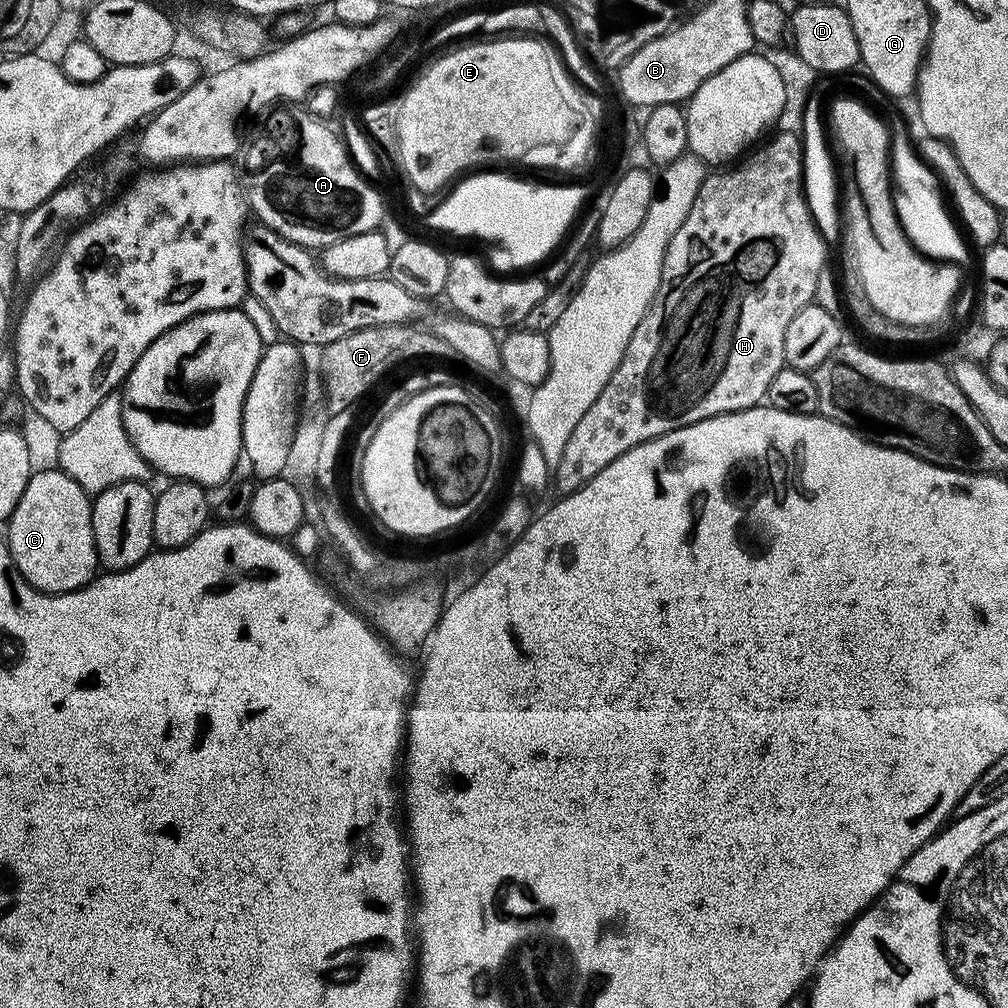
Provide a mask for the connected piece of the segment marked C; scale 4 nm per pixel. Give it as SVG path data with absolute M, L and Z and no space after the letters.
M59 467L33 471L6 527L14 566L32 588L53 594L73 592L96 579L98 561L90 493Z

